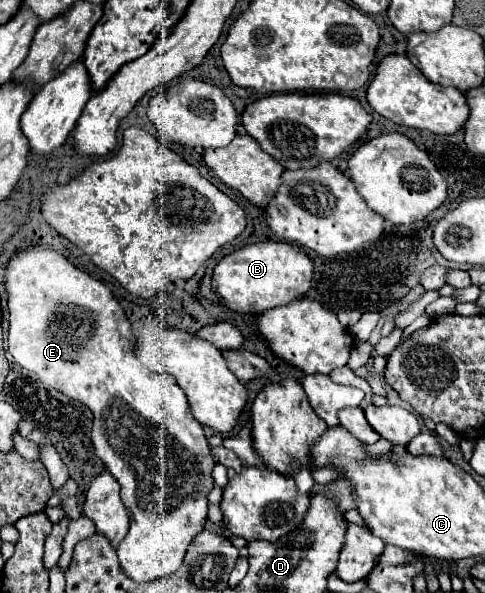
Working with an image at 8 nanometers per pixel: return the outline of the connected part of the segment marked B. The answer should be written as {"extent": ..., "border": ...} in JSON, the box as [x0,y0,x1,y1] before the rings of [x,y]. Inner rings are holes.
{"extent":[212,242,314,312],"border":[[[258,242],[244,246],[226,258],[222,258],[212,276],[212,288],[220,296],[222,304],[234,312],[264,312],[274,306],[288,304],[302,298],[308,292],[314,276],[314,264],[310,256],[288,242]]]}

